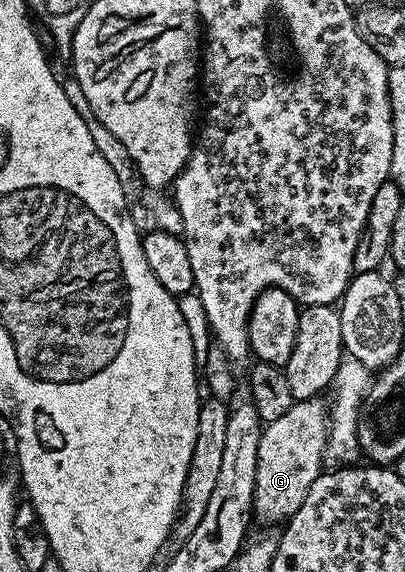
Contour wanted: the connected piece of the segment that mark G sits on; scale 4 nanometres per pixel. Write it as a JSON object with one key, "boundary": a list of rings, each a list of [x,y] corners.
{"boundary":[[[324,398],[303,399],[294,402],[283,417],[264,424],[259,437],[259,465],[255,469],[255,493],[253,494],[253,515],[261,525],[284,524],[303,505],[311,485],[323,474],[321,462],[326,462],[325,442],[329,440],[329,413]]]}

